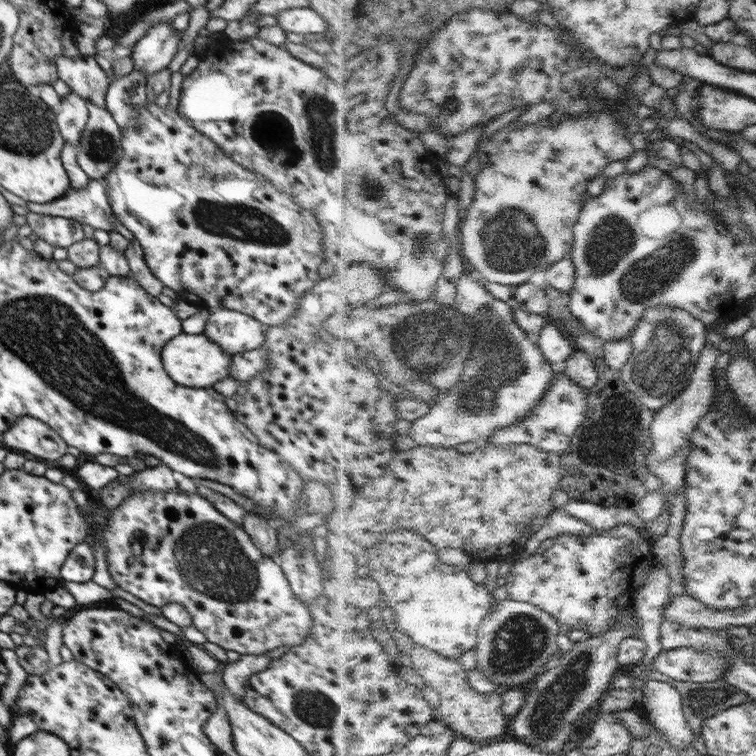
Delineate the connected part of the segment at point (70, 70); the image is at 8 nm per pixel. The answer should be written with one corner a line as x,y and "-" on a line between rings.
94,56
56,57
58,78
68,83
76,95
86,102
106,108
106,93
110,86
109,76
97,64

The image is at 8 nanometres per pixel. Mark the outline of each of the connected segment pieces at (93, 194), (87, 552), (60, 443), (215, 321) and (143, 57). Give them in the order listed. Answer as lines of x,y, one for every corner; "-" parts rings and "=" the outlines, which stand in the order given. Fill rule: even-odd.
104,179
91,180
89,186
82,191
70,190
61,198
48,203
27,203
30,213
61,216
64,218
70,218
80,222
81,224
88,224
92,228
98,228
98,230
106,230
106,232
116,231
112,223
116,221
115,215
112,213
111,206
109,204
106,193
106,182
=
82,541
70,551
61,568
60,576
68,582
88,582
95,573
95,565
92,546
=
22,416
2,433
3,446
38,459
59,460
66,454
68,445
64,439
45,422
=
217,308
210,310
203,333
226,353
235,355
262,347
267,328
252,316
232,309
=
160,22
136,41
131,53
134,69
144,72
146,77
156,74
168,65
178,51
178,36
173,22

